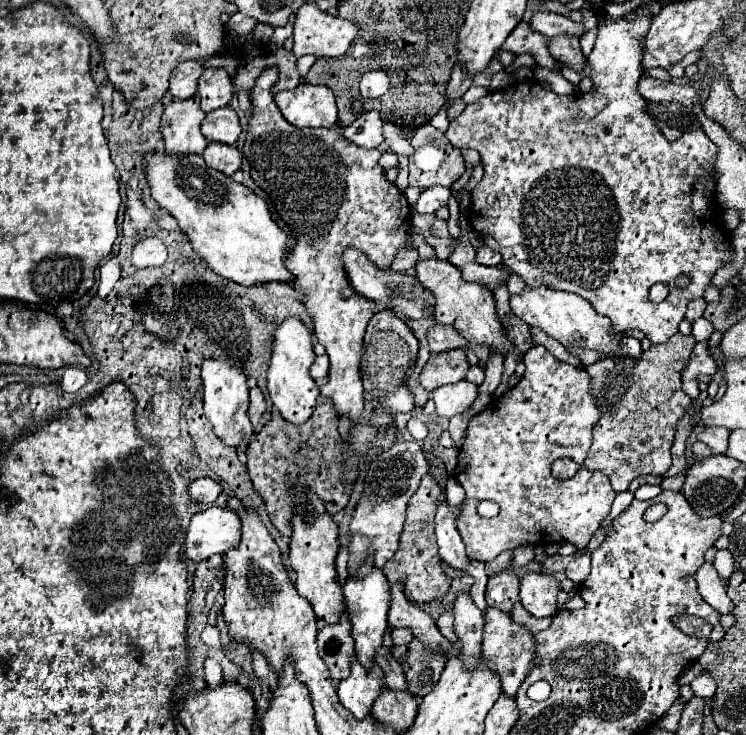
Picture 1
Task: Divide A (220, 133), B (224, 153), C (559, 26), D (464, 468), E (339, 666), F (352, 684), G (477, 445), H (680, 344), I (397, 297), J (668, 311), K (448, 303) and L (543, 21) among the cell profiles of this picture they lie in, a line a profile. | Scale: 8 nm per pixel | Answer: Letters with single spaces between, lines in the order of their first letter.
A
B
C L
D G
E
F
H
I
J
K

